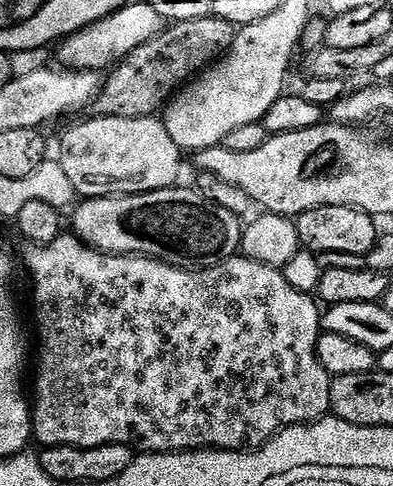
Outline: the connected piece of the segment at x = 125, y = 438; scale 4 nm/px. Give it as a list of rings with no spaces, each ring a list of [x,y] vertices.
[[[61,234],[58,238],[54,238],[54,242],[33,244],[25,247],[25,249],[24,268],[28,271],[29,278],[32,279],[32,308],[36,311],[36,332],[40,335],[40,353],[36,356],[36,397],[33,395],[30,400],[32,434],[37,445],[40,443],[40,446],[44,448],[61,448],[62,446],[97,448],[107,444],[121,444],[140,454],[149,452],[195,452],[206,448],[219,448],[221,452],[243,452],[264,447],[283,428],[293,428],[299,424],[312,424],[315,420],[322,420],[331,413],[330,386],[334,377],[320,365],[316,357],[316,343],[322,331],[321,305],[309,293],[294,290],[294,286],[290,286],[290,282],[286,282],[281,269],[271,268],[262,262],[248,260],[242,254],[237,254],[230,260],[224,260],[217,268],[201,268],[199,270],[175,268],[169,264],[163,264],[160,260],[152,260],[148,256],[113,256],[111,252],[100,252],[98,249],[90,247],[89,244],[85,244],[75,234]]]

